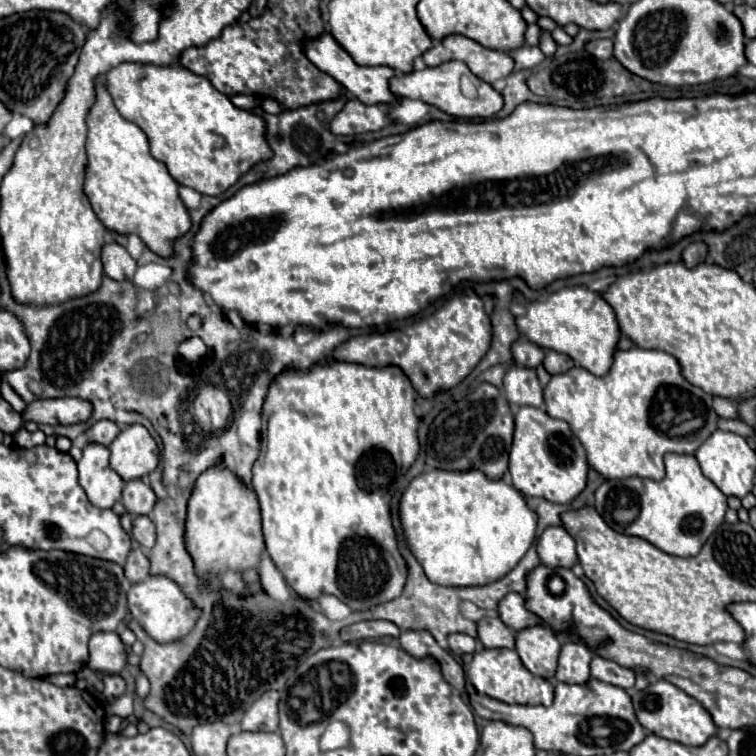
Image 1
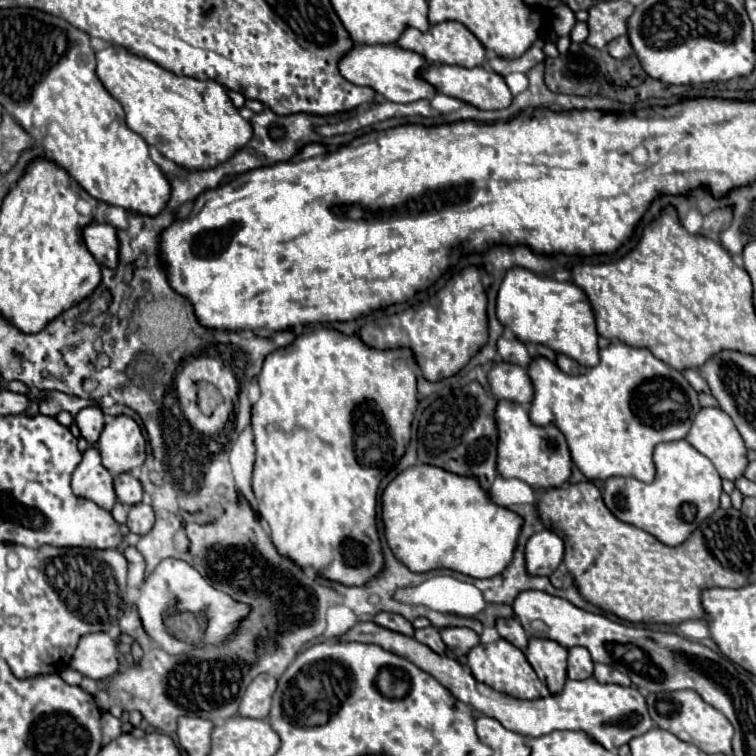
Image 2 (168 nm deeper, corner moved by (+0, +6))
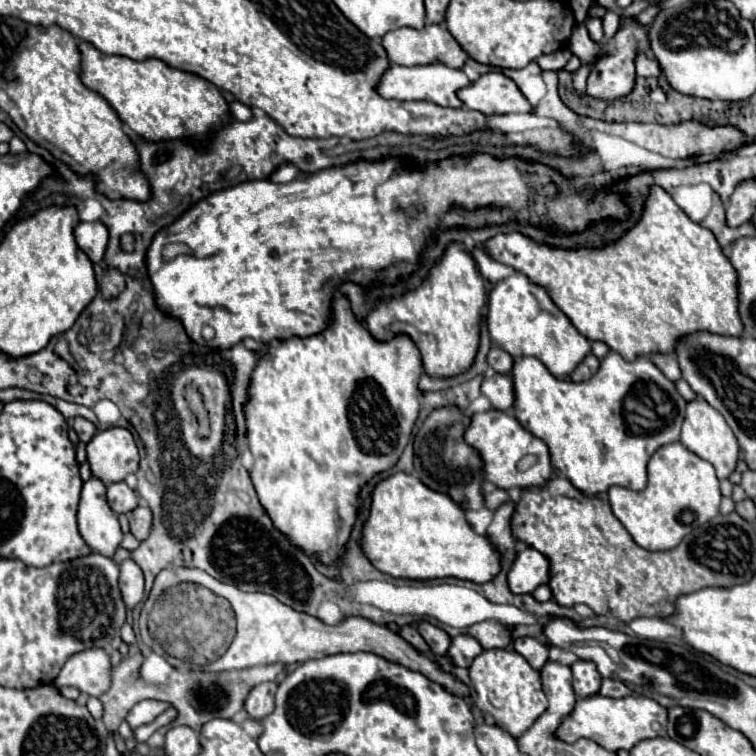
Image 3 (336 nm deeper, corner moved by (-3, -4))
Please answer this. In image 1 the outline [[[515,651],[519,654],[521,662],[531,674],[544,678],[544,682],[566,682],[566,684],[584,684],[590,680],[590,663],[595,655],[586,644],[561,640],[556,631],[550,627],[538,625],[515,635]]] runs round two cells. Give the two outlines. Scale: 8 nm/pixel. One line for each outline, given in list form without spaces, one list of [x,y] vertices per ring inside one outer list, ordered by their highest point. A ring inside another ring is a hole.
[[[538,625],[515,635],[515,651],[531,674],[554,682],[563,640],[550,627]]]
[[[563,640],[554,682],[584,684],[590,680],[590,663],[595,655],[586,644]]]

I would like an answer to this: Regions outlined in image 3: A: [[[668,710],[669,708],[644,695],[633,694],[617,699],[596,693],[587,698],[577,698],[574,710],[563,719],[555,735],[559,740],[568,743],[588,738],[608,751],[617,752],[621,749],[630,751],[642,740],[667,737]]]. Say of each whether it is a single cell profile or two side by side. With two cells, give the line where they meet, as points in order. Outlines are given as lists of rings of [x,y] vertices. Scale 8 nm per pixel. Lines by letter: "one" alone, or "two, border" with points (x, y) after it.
A: one

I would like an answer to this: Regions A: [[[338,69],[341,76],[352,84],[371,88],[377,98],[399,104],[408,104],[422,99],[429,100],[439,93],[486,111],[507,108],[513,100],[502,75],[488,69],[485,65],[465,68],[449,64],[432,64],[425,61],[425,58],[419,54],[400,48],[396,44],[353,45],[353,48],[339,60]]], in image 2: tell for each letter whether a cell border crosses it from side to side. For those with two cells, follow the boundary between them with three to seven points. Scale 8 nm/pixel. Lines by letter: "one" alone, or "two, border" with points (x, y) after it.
A: two, border (428, 64), (417, 74), (438, 92)

